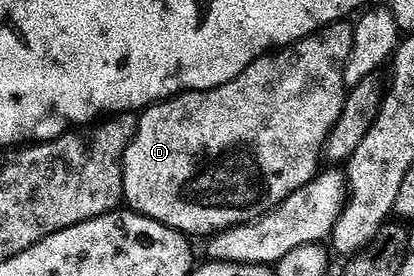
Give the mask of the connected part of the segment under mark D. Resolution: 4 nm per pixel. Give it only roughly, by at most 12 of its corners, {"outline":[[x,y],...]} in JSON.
{"outline":[[343,19],[142,110],[123,201],[210,235],[320,168]]}

